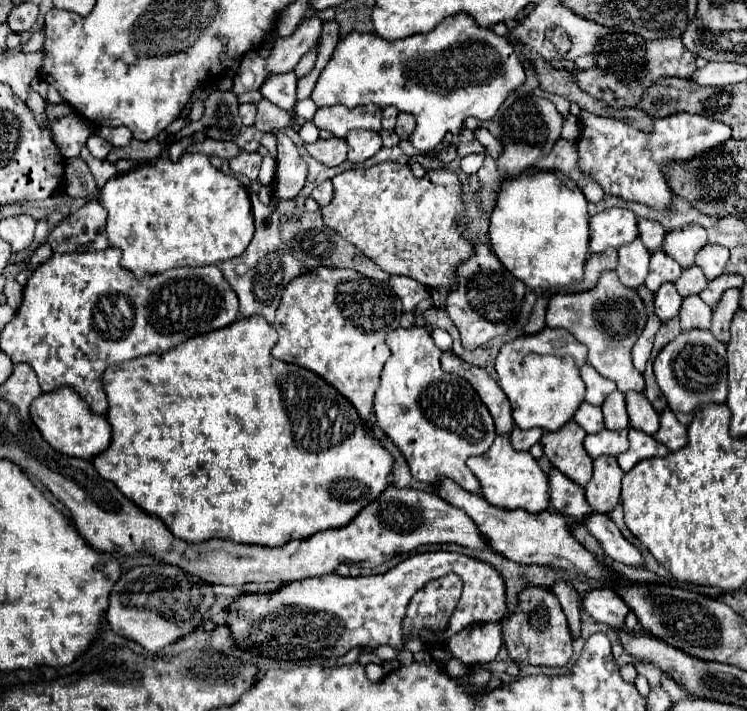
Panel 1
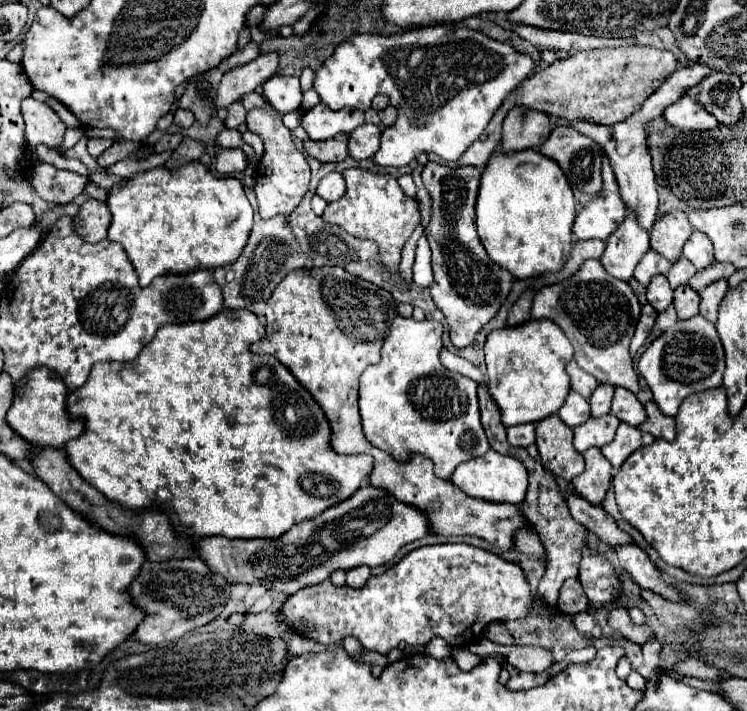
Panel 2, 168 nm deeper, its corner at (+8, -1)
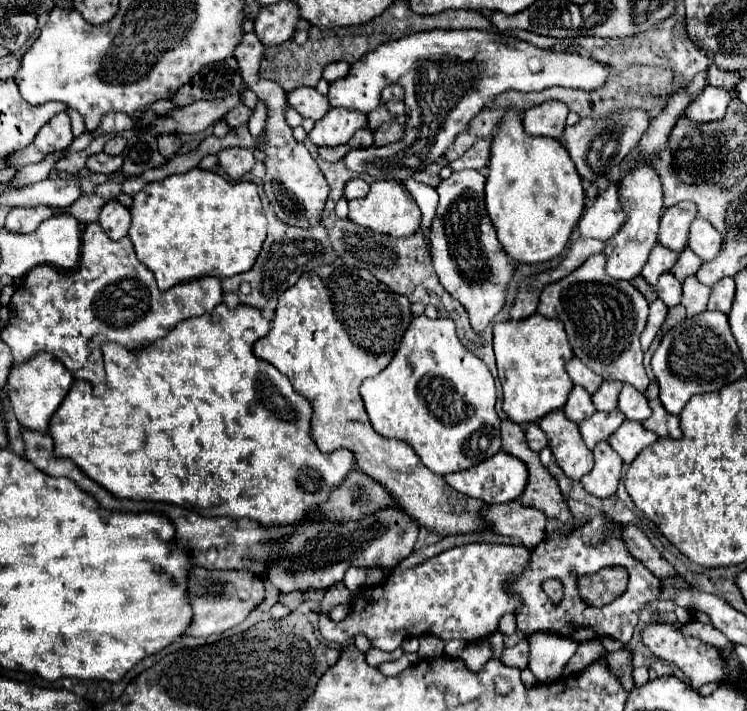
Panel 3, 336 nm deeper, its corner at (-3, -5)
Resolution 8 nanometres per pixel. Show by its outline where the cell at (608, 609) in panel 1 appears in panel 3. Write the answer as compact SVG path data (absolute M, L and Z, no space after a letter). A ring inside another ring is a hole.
M674 621L674 623L652 623L644 629L642 633L642 641L646 647L650 647L650 651L662 659L662 661L670 661L674 663L688 679L690 679L690 687L698 689L704 683L724 683L726 681L726 663L724 657L720 653L720 649L716 649L710 643L700 641L698 637L690 637L682 633L684 623Z

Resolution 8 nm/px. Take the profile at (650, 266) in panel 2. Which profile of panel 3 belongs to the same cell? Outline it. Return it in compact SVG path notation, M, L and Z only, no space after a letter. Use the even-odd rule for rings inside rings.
M656 243L652 247L652 253L648 257L648 263L642 267L642 277L650 283L650 285L656 285L658 277L664 273L664 271L670 271L672 265L676 263L678 255L670 249L666 249L664 245Z

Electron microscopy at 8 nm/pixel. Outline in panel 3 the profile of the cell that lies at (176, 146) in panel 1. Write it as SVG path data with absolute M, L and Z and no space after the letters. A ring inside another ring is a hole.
M160 135L160 137L158 137L158 147L160 147L160 153L162 153L166 159L170 159L172 155L178 153L180 143L178 143L178 139L176 139L174 135Z

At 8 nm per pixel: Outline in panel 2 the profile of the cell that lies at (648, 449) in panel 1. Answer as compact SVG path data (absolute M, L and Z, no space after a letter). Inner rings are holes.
M621 423L613 443L605 445L601 451L607 457L607 461L613 465L613 469L619 469L631 453L635 453L637 449L641 449L645 445L651 445L653 441L655 441L653 435L639 431L639 427L631 427L631 425Z

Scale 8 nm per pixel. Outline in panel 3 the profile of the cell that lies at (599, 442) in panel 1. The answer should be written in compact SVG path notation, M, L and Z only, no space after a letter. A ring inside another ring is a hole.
M614 409L610 413L596 411L592 417L584 419L580 423L580 433L582 433L586 447L594 449L596 443L606 441L620 427L622 421L624 421L624 413L620 409Z

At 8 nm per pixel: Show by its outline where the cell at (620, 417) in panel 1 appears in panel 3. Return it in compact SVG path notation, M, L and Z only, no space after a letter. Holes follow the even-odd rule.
M604 381L604 383L598 387L598 391L592 395L594 407L596 407L598 411L604 411L604 413L616 409L616 399L618 399L620 387L622 387L620 381Z

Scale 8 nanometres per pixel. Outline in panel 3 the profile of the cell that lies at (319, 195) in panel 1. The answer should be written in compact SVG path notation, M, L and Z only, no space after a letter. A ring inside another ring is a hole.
M352 179L348 185L346 185L346 199L360 199L360 197L366 197L370 191L370 185L362 179Z

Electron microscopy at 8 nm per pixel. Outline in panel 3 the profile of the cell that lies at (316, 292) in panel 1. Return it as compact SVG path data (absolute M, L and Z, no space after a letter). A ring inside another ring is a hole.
M326 265L320 271L320 277L316 277L314 273L302 275L294 287L290 287L288 291L284 291L284 295L280 295L270 333L258 339L252 351L258 359L272 363L274 367L278 367L278 371L288 375L294 389L310 401L314 411L310 421L312 423L310 435L320 451L330 453L340 447L350 449L356 457L358 469L380 481L394 495L394 499L398 499L398 503L406 509L406 513L412 519L416 519L420 525L436 533L458 535L458 533L486 531L488 527L478 513L486 503L448 487L444 483L444 477L432 473L428 467L420 463L420 457L408 447L408 443L402 443L400 439L380 437L370 425L370 419L362 405L358 393L360 383L368 377L378 375L382 369L388 367L410 321L412 321L410 301L404 295L396 295L390 289L382 289L380 281L368 269L360 269L356 271L356 275L348 275L344 267Z

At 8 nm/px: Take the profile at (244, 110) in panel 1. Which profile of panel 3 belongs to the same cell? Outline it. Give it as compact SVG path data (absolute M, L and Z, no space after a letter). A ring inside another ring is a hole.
M238 103L234 109L230 109L226 115L224 115L224 121L230 125L230 127L240 127L240 125L246 125L248 119L250 119L252 111L244 105L244 103Z

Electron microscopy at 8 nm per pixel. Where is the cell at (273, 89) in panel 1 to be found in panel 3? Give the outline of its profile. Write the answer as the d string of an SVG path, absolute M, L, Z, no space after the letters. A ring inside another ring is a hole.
M298 87L288 93L288 101L302 117L310 117L314 121L320 121L330 111L328 97L320 95L314 87Z

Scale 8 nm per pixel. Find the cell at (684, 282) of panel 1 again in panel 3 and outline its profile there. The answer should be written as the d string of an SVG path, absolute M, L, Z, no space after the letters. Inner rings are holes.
M686 247L686 249L678 255L676 265L672 267L672 275L674 275L678 281L684 281L686 277L696 275L696 271L698 271L700 265L702 265L700 257L698 257L690 247Z

